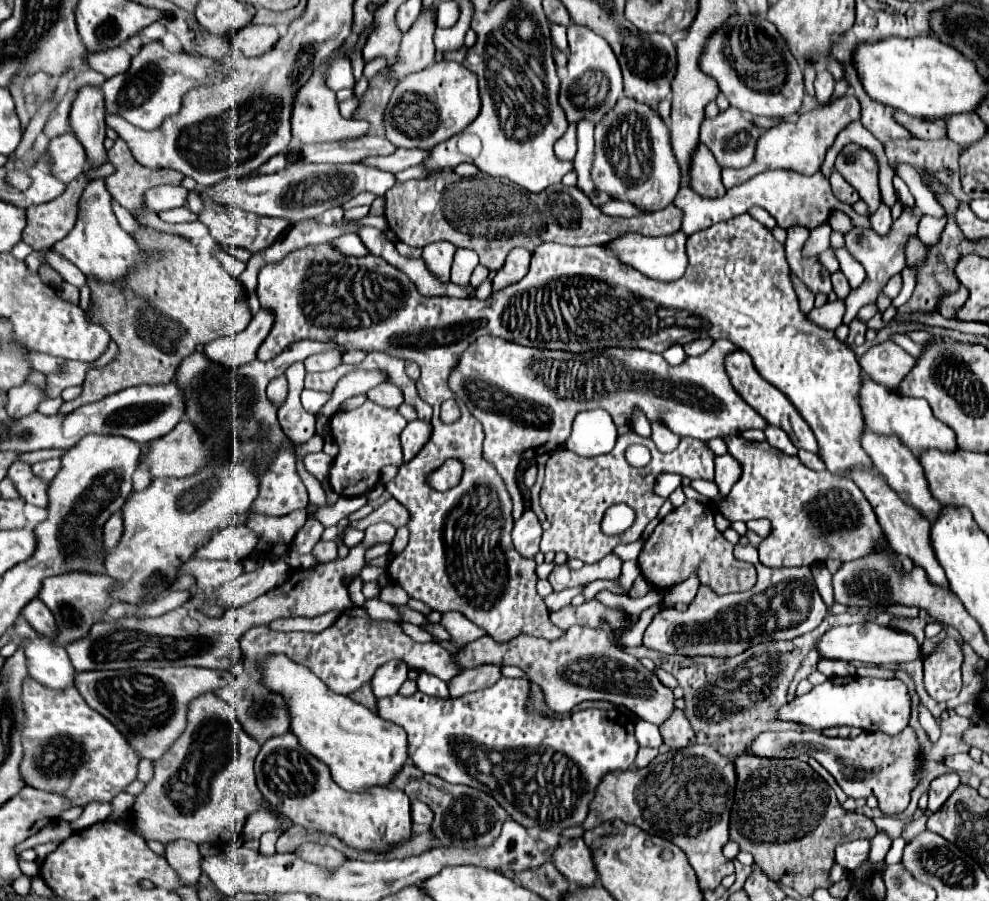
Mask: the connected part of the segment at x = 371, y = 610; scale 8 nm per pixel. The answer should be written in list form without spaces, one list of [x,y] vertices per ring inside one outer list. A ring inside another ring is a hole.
[[[370,598],[370,600],[366,600],[362,608],[364,608],[364,610],[368,612],[368,616],[374,618],[374,620],[394,620],[394,622],[400,622],[398,612],[396,612],[390,604],[382,602],[380,598]]]

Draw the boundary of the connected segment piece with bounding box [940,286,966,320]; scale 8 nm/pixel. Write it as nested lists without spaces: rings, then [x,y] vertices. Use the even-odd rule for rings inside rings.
[[[960,286],[958,292],[954,294],[948,294],[944,300],[942,300],[942,306],[940,306],[940,314],[948,320],[956,320],[956,312],[960,312],[960,308],[964,306],[964,286]]]

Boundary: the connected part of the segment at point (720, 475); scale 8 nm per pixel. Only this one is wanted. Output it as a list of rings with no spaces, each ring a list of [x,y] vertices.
[[[732,454],[716,456],[716,478],[714,478],[714,482],[722,490],[722,496],[726,496],[732,490],[732,486],[740,480],[740,476],[742,476],[742,466],[738,464],[738,460]]]

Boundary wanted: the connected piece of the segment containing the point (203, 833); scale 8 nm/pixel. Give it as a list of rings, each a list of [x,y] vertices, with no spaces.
[[[206,694],[190,702],[188,726],[184,734],[178,738],[178,742],[174,742],[166,756],[154,762],[154,778],[146,784],[144,792],[136,796],[132,810],[134,824],[140,830],[140,836],[144,840],[160,840],[162,844],[174,842],[178,838],[186,838],[196,844],[208,842],[228,846],[230,842],[234,842],[242,834],[246,816],[254,812],[260,806],[260,802],[266,802],[262,794],[258,794],[254,778],[254,760],[258,752],[260,744],[242,730],[242,726],[234,718],[234,712],[224,700],[218,702],[218,696]]]

